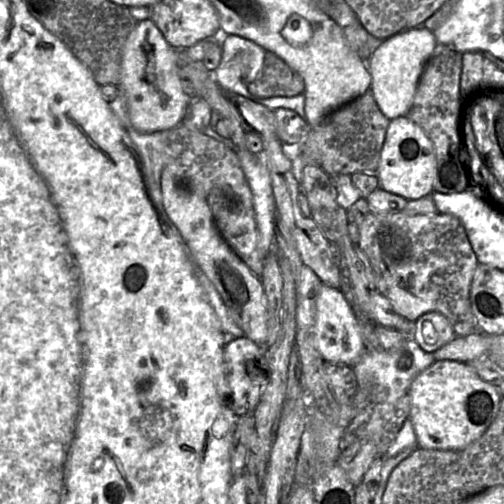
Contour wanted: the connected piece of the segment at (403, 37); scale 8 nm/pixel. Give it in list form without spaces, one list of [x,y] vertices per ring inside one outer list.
[[[408,29],[385,40],[370,57],[368,61],[371,75],[369,91],[381,112],[389,120],[406,115],[413,101],[418,81],[436,44],[433,32],[428,29]]]

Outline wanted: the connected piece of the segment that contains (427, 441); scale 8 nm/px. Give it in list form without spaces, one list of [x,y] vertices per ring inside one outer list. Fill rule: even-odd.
[[[437,361],[419,373],[409,388],[410,415],[417,444],[427,450],[463,450],[478,440],[493,422],[501,401],[495,386],[481,379],[467,364],[459,361]]]

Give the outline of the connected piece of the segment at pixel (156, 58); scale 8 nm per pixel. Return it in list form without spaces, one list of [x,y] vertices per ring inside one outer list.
[[[150,18],[139,21],[129,35],[123,48],[119,90],[126,97],[128,116],[137,131],[154,133],[181,124],[191,98],[181,86],[178,55]]]

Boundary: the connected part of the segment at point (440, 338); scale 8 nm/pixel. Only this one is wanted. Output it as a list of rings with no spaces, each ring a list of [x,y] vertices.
[[[439,312],[423,314],[414,323],[413,340],[428,353],[434,353],[457,337],[449,320]]]

